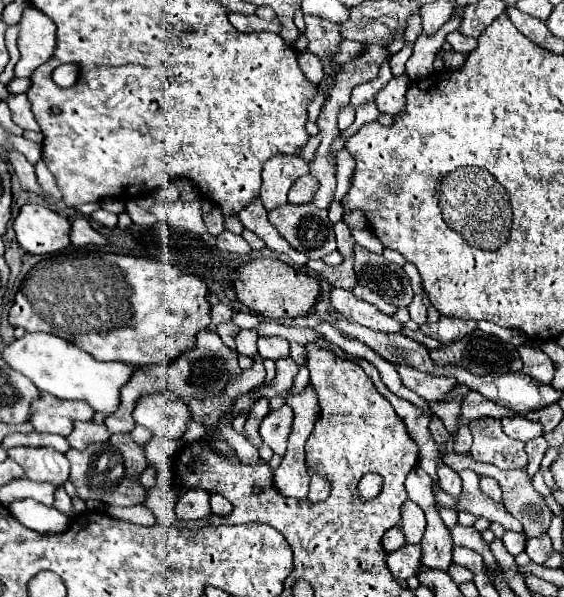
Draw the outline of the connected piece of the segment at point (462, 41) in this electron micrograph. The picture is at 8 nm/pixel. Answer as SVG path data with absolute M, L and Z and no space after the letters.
M455 31L455 33L449 33L447 35L447 41L451 43L451 47L455 49L455 51L459 51L459 53L471 53L475 47L477 47L477 39L473 39L473 37L465 37L465 35L459 35L459 31Z

